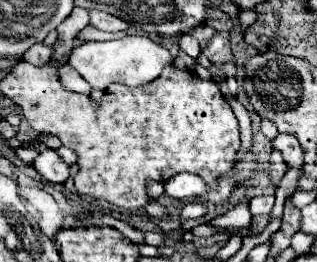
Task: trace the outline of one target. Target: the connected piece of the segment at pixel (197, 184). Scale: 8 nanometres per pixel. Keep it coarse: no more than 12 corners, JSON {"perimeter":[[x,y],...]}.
{"perimeter":[[180,173],[164,187],[180,201],[206,195],[198,175]]}

